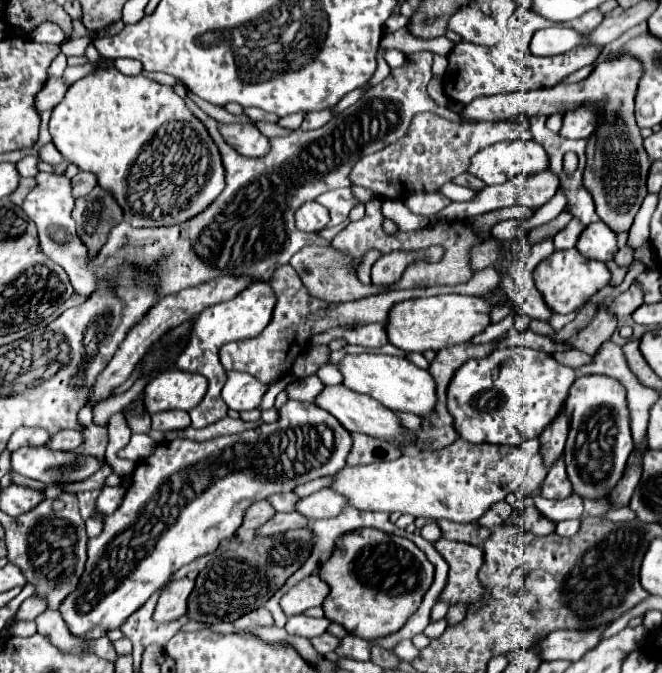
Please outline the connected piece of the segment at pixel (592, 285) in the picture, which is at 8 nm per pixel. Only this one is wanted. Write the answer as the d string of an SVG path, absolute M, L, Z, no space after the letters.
M576 247L572 249L562 249L562 251L554 251L550 257L546 257L544 261L540 261L534 269L534 281L536 281L536 289L542 293L546 305L554 311L554 313L572 313L576 311L580 305L584 305L598 289L606 287L610 281L610 269L606 267L606 263L602 261L594 261L584 257Z

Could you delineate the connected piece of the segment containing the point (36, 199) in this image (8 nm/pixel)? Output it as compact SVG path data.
M38 173L36 181L38 181L38 185L28 193L22 209L38 227L42 251L68 273L70 283L78 295L90 297L96 289L96 277L94 277L94 273L90 273L90 261L94 261L94 257L90 257L90 253L86 253L86 245L82 245L82 241L78 241L76 225L72 219L72 209L76 203L72 189L70 189L72 183L68 177L56 175L56 173Z

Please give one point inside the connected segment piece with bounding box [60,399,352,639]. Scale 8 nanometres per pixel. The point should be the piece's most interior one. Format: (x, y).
(184, 500)

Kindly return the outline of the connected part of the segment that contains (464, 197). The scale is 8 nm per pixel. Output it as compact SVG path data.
M446 183L440 191L446 193L446 197L450 201L472 201L472 197L478 195L478 191L474 191L470 187L460 187L460 185L454 185L454 183Z

